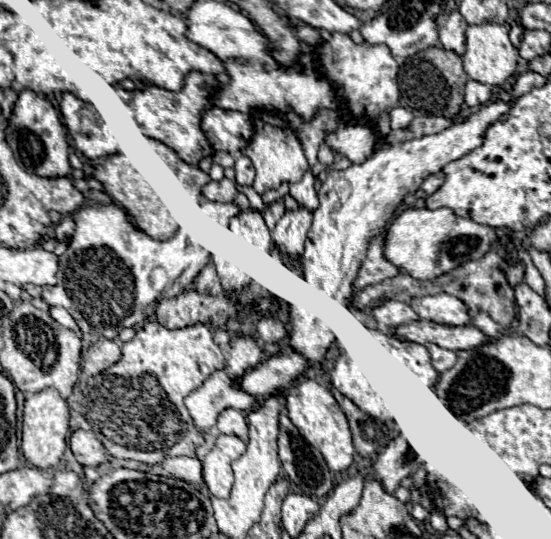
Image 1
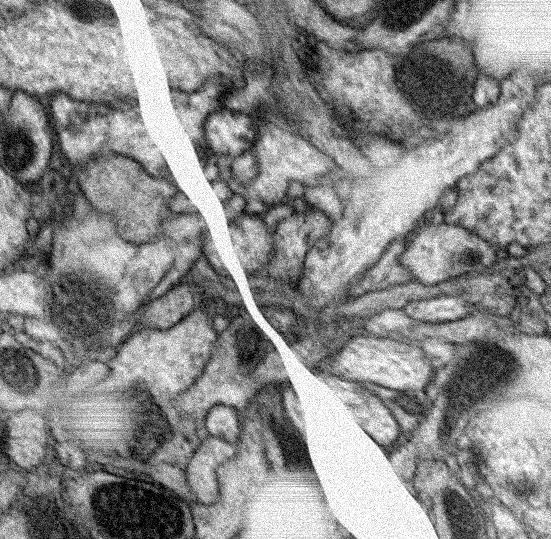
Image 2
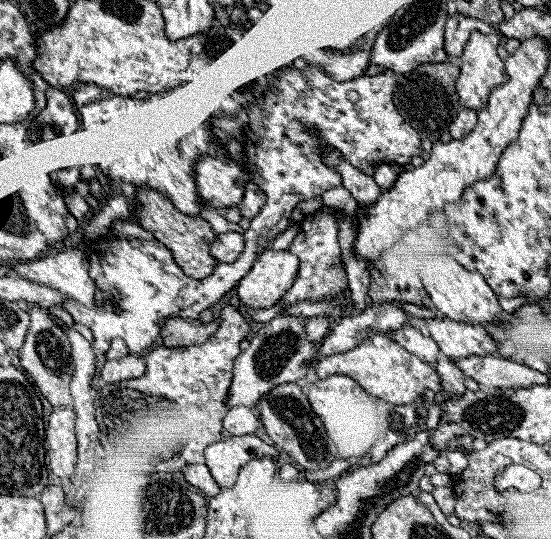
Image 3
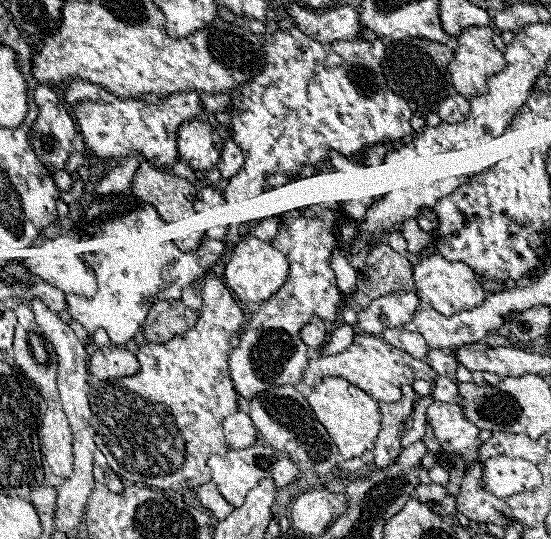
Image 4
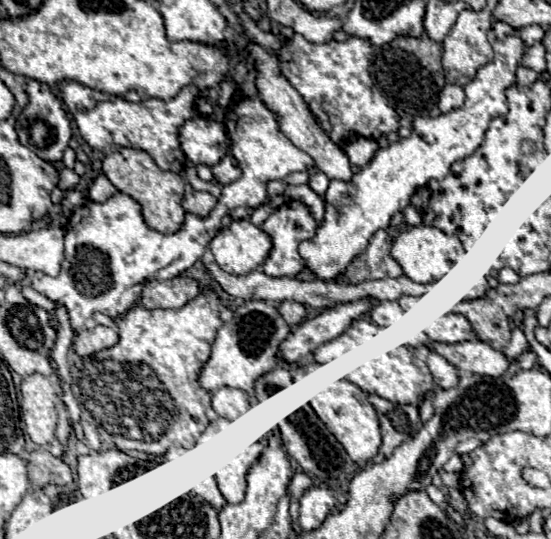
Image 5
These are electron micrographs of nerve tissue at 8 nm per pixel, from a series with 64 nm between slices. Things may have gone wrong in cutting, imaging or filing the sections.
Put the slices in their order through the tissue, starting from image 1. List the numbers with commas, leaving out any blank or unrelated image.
1, 2, 5, 3, 4

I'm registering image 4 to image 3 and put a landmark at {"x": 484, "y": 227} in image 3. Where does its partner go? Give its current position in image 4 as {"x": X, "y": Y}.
{"x": 476, "y": 217}

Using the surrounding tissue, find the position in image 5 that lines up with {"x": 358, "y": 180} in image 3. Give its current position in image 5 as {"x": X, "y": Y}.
{"x": 335, "y": 163}

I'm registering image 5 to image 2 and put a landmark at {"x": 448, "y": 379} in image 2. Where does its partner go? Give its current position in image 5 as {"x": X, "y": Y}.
{"x": 444, "y": 402}

